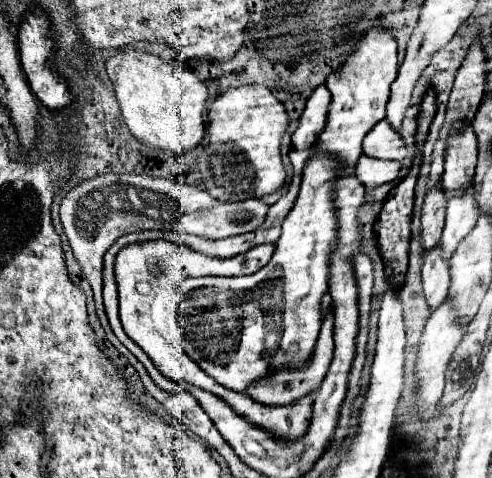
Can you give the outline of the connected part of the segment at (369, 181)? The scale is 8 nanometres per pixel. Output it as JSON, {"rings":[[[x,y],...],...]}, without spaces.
{"rings":[[[360,155],[354,175],[360,179],[364,187],[372,189],[372,187],[380,187],[384,183],[396,181],[400,169],[402,169],[400,161],[380,161],[368,155]]]}

